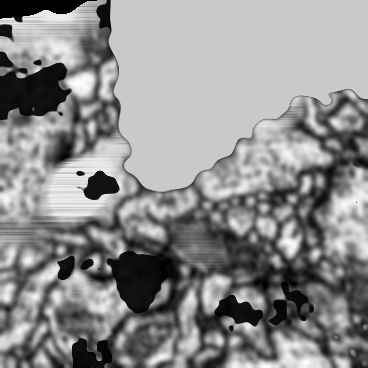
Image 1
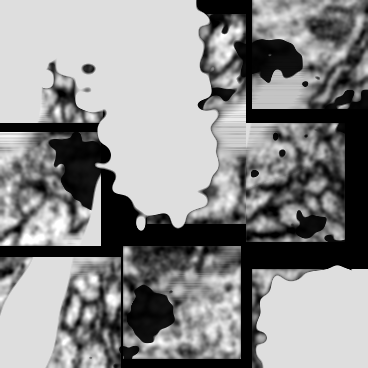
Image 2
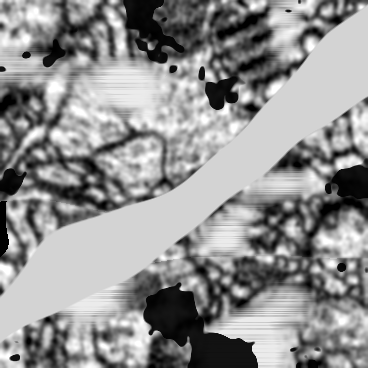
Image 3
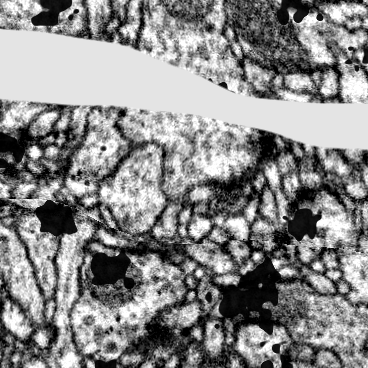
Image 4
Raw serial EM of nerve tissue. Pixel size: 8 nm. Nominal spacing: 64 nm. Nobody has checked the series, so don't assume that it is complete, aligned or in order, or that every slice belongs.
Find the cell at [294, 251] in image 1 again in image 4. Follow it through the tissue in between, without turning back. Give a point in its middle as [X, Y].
[263, 234]

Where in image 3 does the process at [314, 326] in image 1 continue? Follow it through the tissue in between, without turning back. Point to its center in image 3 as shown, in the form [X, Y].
[337, 361]

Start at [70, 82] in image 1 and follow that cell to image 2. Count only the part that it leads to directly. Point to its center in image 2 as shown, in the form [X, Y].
[114, 293]

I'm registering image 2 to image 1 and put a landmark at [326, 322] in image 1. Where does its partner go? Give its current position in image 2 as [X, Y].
[15, 188]

